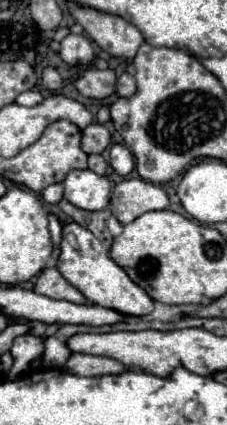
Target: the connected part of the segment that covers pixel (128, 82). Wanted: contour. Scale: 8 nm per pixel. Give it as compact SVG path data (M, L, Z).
M124 72L124 74L118 78L116 92L118 92L118 96L132 96L132 94L136 92L136 80L134 80L134 76L130 76L128 72Z

